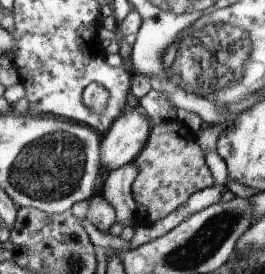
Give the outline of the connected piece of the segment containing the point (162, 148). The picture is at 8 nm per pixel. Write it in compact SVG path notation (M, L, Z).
M177 119L152 126L145 149L135 158L138 176L132 185L132 196L138 212L138 224L151 225L178 210L195 193L213 185L211 170L195 142L195 134Z

